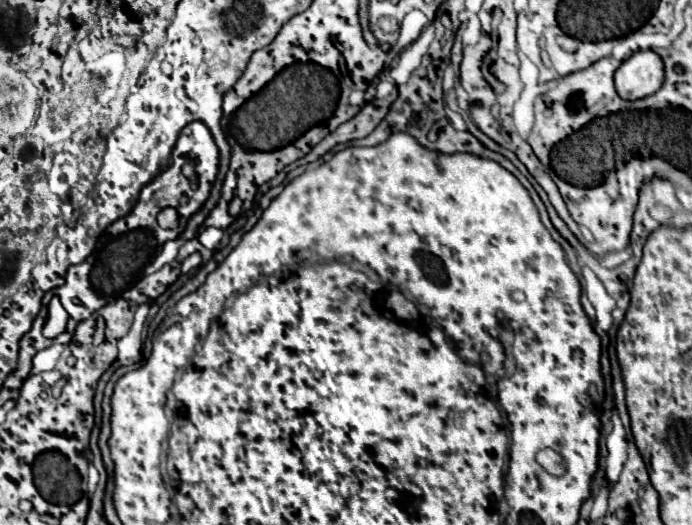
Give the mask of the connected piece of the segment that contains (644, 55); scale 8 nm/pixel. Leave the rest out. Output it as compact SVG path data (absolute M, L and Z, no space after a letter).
M650 49L636 51L616 69L616 93L624 101L644 99L662 87L664 67L660 55Z

